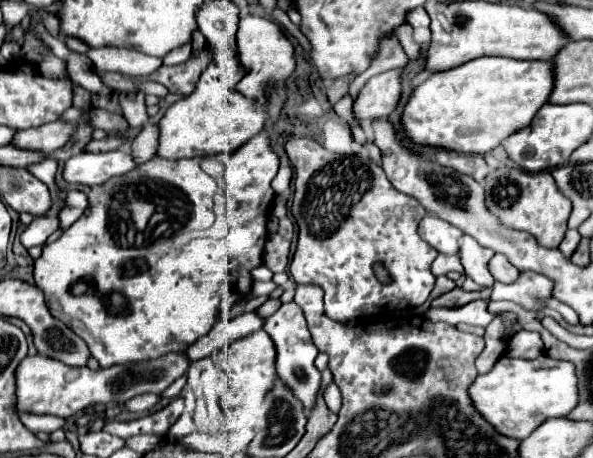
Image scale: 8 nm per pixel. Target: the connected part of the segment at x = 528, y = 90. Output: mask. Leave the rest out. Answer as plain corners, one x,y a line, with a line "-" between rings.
479,57
459,69
447,69
443,73
431,73
431,77
413,89
407,99
405,113
401,115
401,135
415,145
437,147
455,153
479,153
485,155
497,147
513,131
531,123
541,105
549,99
553,89
553,63
551,61
515,61
505,57

